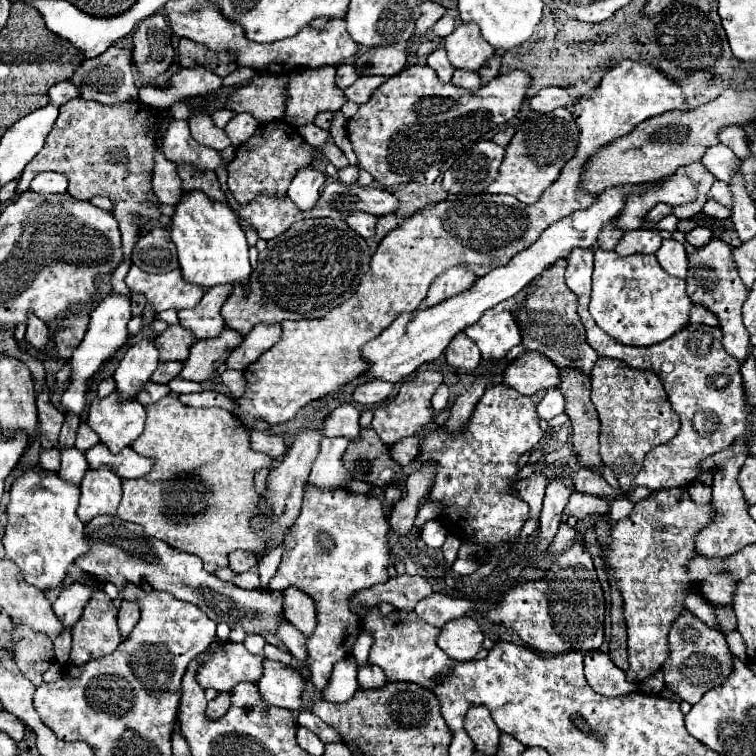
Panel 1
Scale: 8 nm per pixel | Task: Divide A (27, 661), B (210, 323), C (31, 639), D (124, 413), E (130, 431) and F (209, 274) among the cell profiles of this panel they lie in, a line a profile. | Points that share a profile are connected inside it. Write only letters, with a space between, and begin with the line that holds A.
A C
B
D E
F

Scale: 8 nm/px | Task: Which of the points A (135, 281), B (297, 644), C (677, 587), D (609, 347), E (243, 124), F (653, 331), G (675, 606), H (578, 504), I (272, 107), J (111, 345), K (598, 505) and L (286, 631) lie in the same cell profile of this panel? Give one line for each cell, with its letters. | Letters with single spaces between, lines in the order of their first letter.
A
B L
C G
D
E
F
H K
I
J

